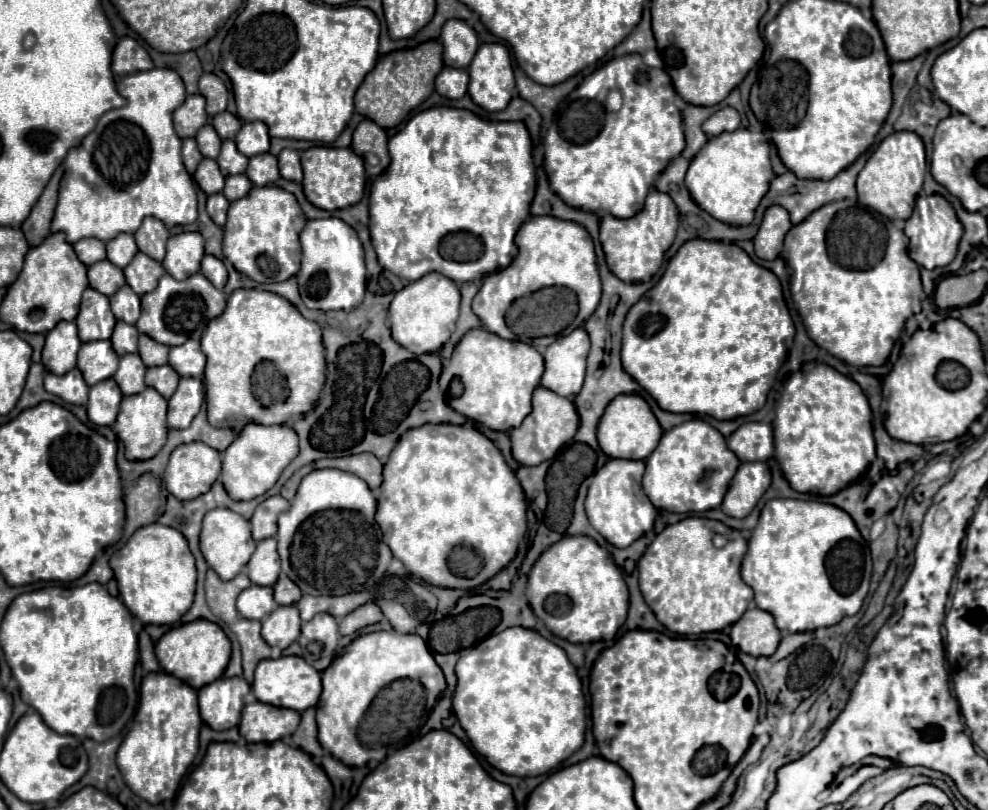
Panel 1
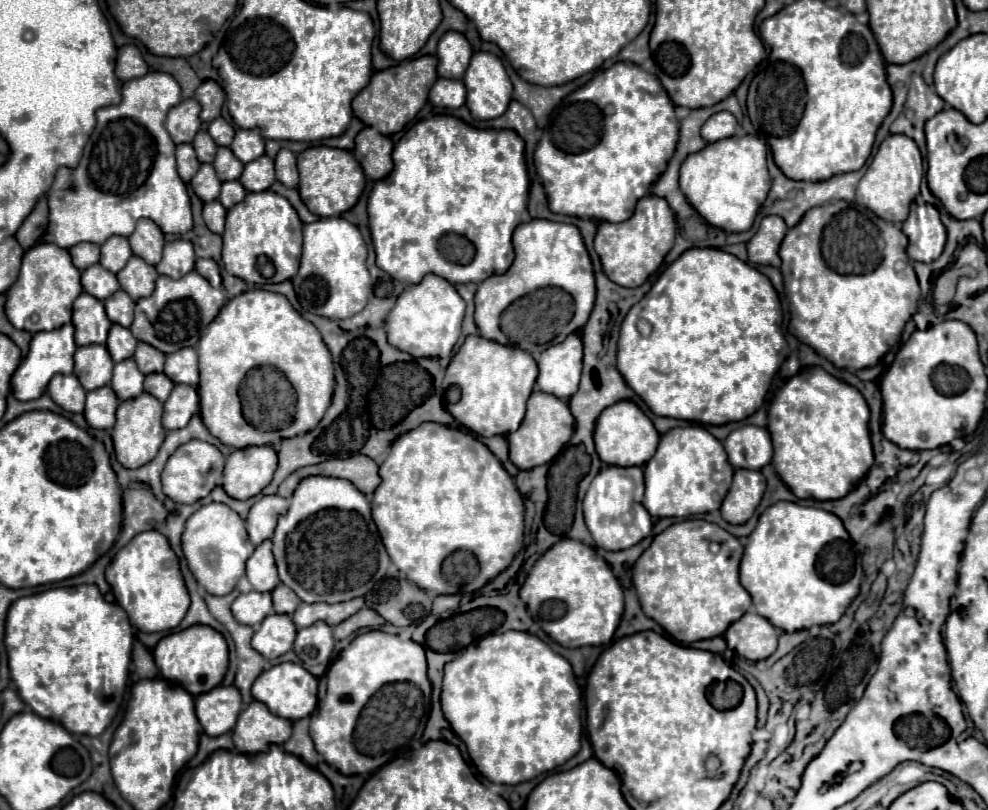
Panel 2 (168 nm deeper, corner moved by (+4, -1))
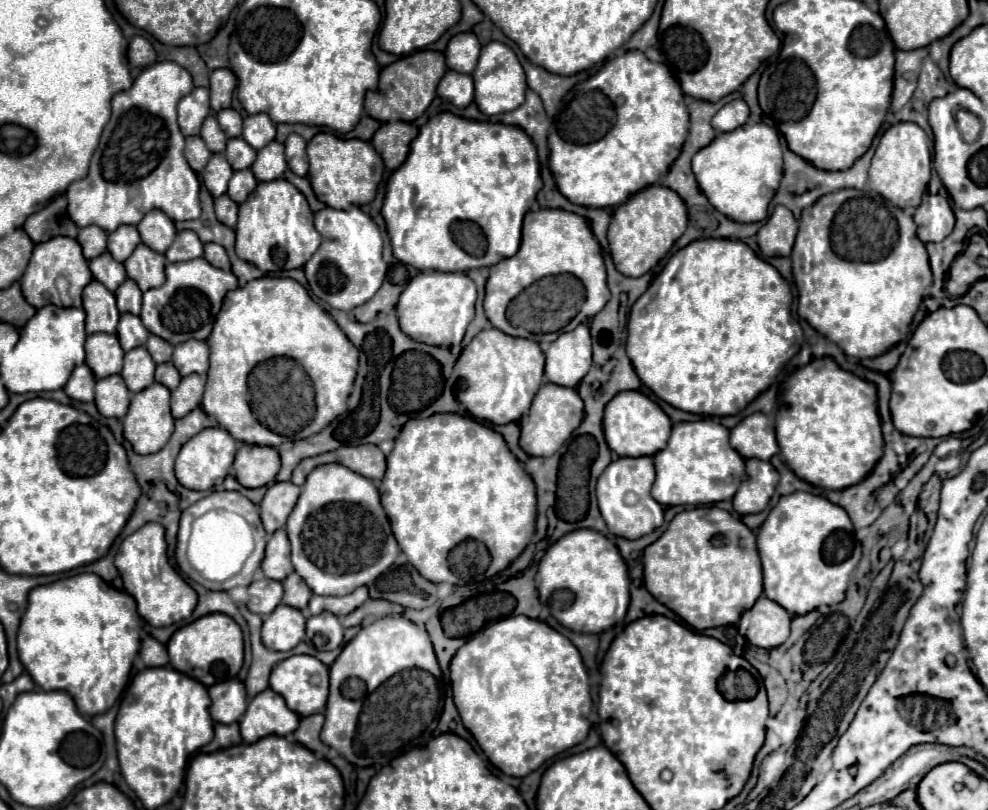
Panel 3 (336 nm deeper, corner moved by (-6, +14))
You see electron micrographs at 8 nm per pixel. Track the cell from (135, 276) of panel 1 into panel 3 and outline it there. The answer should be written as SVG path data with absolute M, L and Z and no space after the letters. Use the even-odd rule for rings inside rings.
M140 243L134 249L134 253L124 261L124 267L128 277L134 279L142 291L148 291L164 283L166 257L148 249L144 243Z

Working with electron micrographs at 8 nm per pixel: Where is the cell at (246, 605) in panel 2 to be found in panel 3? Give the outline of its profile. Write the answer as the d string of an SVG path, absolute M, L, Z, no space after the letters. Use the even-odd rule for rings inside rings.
M260 579L260 581L252 581L248 585L248 595L250 599L246 601L246 607L252 613L258 615L268 615L272 613L280 601L282 601L282 583L274 581L274 579Z

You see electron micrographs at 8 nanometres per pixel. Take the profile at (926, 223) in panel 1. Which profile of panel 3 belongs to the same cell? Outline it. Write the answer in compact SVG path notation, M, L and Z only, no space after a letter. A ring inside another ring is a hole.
M926 193L914 213L914 223L918 225L918 237L922 243L942 241L954 229L954 213L946 197Z

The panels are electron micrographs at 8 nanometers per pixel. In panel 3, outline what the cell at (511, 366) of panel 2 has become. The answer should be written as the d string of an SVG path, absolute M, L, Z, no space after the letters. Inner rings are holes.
M482 329L460 353L454 373L464 379L466 389L458 391L458 401L478 419L504 425L528 413L532 397L542 385L544 353L536 341L508 337L500 329Z

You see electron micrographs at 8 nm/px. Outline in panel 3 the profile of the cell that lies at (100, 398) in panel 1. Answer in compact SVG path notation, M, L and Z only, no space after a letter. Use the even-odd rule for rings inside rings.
M120 375L98 379L96 383L96 407L104 417L124 417L130 405L128 387Z

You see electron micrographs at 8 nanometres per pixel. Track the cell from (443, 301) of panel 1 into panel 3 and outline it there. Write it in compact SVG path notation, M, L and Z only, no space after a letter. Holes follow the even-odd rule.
M418 273L402 291L396 305L400 329L414 341L440 347L458 347L468 323L474 319L476 285L466 273Z

